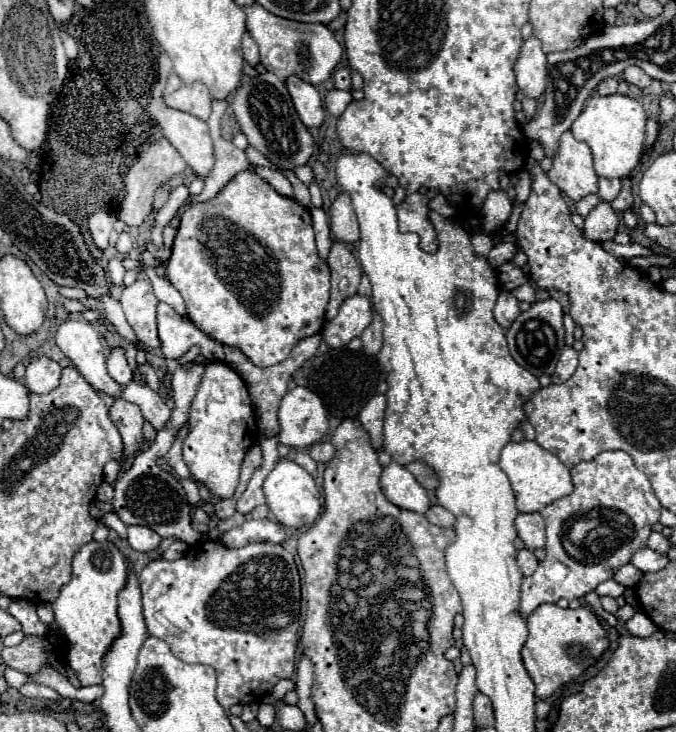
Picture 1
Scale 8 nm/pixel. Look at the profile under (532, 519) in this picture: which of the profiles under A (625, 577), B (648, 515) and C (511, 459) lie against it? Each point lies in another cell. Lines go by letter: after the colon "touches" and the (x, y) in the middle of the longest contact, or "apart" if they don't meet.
A: apart
B: touches (544, 529)
C: touches (529, 512)

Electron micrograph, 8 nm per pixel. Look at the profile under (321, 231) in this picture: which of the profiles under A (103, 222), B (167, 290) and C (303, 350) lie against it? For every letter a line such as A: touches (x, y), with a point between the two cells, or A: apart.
A: apart
B: apart
C: apart

